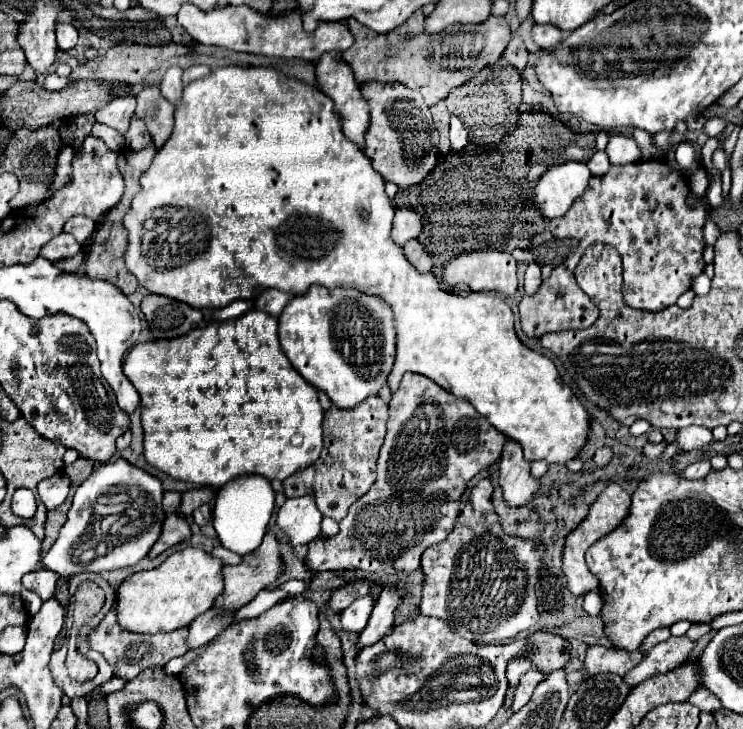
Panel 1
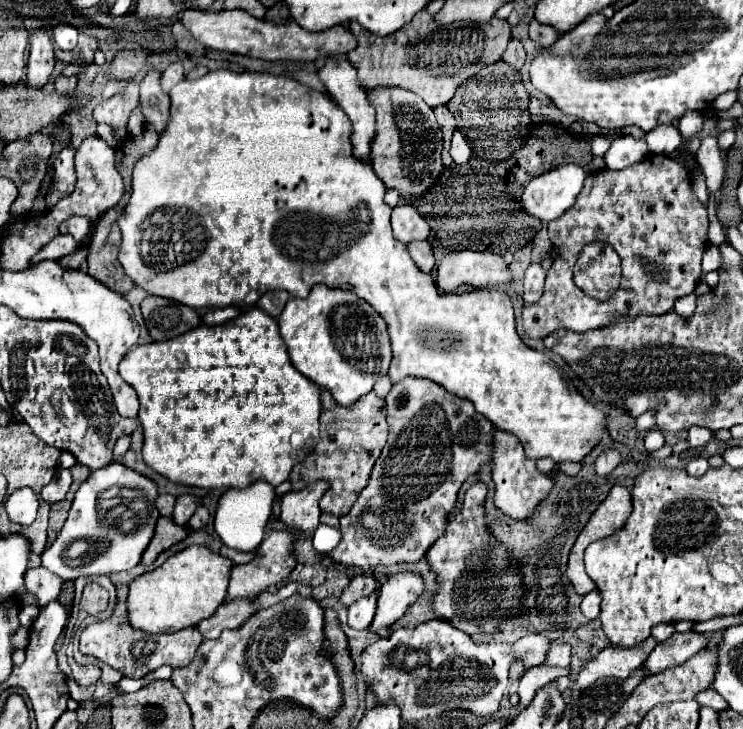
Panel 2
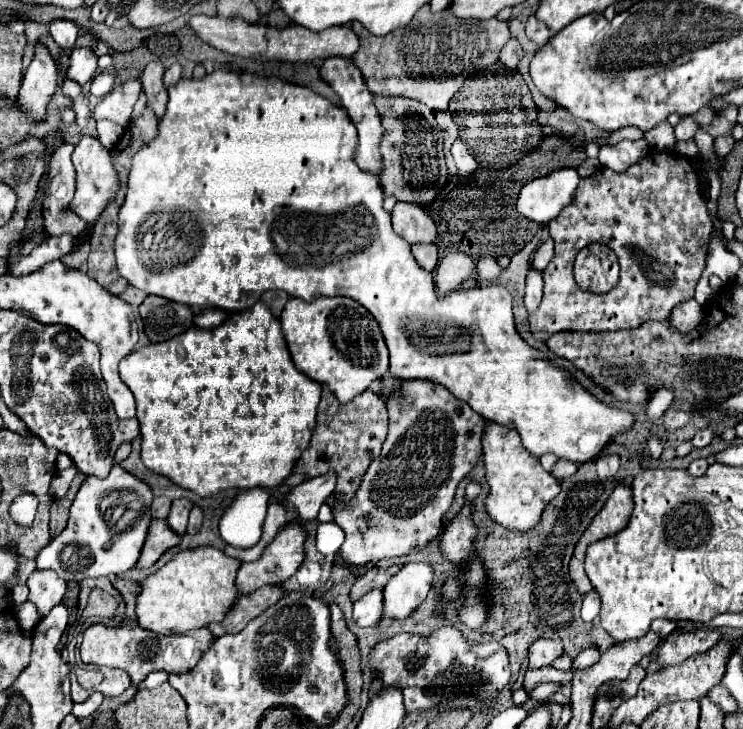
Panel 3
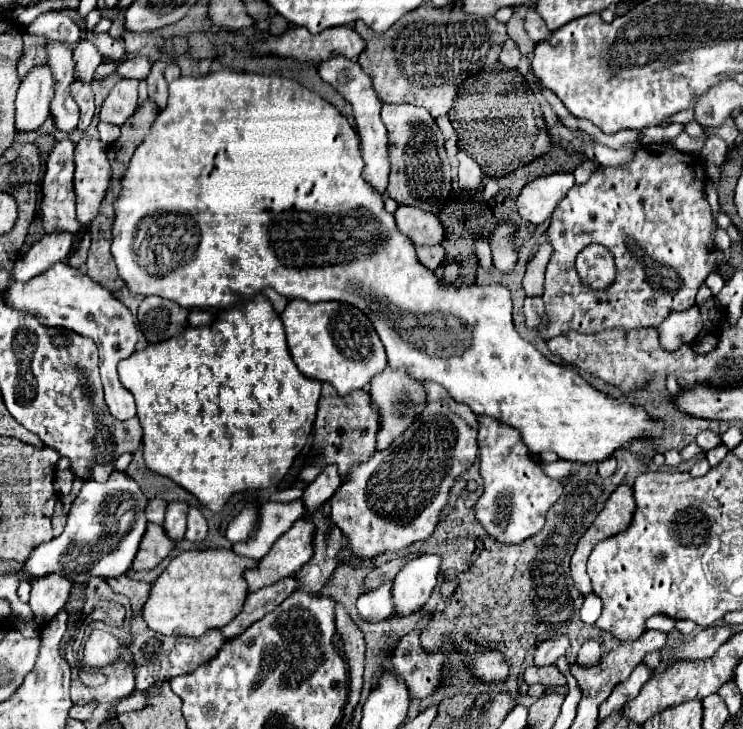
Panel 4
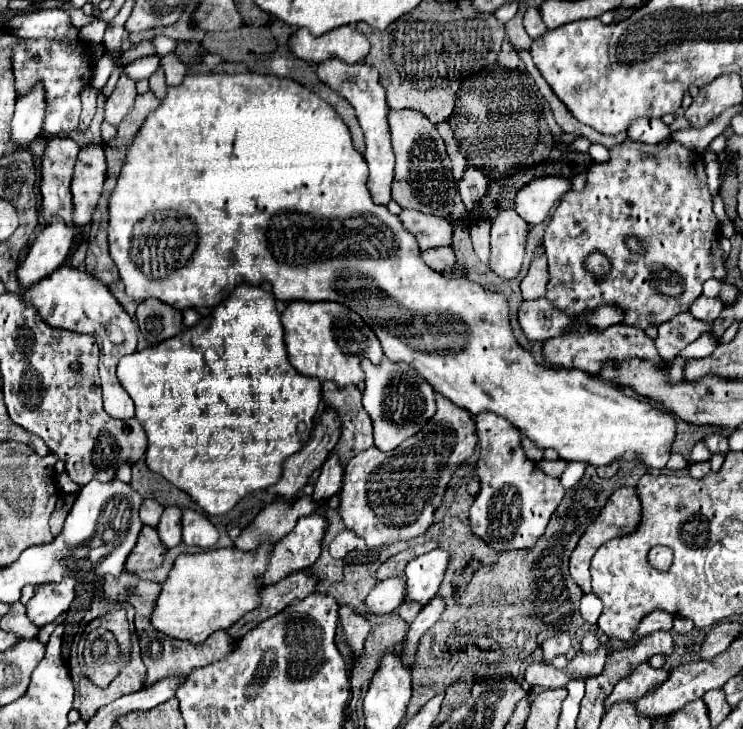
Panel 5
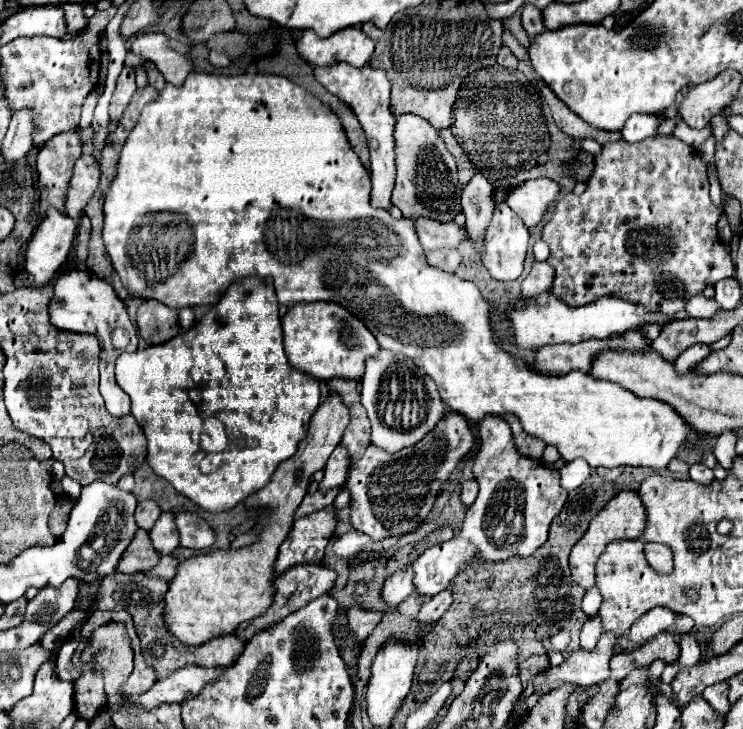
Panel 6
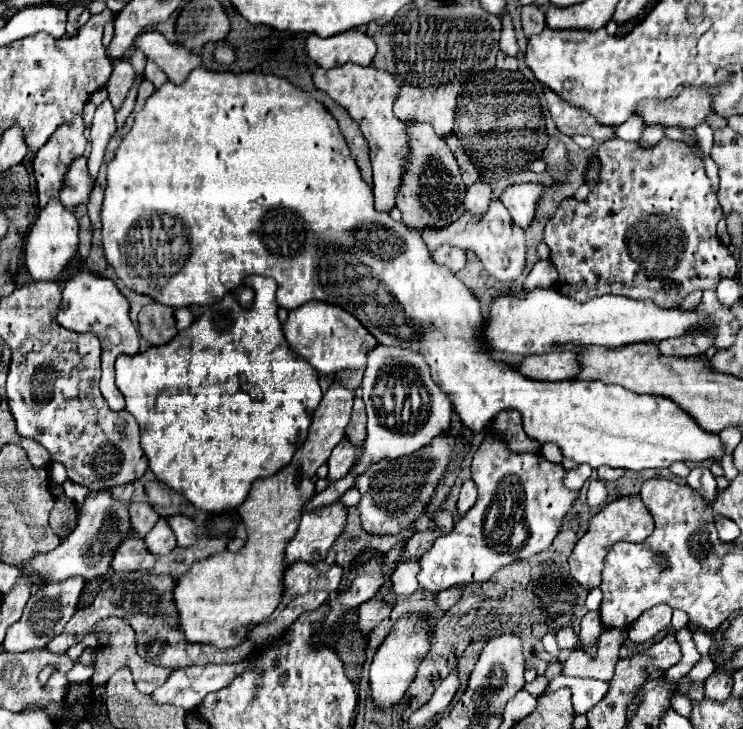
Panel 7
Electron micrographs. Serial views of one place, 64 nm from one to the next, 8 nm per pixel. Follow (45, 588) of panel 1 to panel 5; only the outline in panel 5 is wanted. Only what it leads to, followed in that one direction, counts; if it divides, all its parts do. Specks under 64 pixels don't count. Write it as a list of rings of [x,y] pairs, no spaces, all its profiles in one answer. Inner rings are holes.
[[[68,576],[62,584],[42,584],[42,588],[36,588],[34,598],[26,604],[30,622],[42,628],[64,614],[74,600],[74,586],[76,580]]]

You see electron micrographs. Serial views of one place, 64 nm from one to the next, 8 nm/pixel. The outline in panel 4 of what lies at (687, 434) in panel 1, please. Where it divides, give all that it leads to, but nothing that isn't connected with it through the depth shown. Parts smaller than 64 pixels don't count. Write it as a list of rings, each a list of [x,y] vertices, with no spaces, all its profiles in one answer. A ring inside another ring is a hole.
[[[704,430],[704,432],[700,432],[698,434],[698,438],[696,438],[696,442],[698,442],[698,446],[702,448],[702,450],[712,450],[712,448],[716,448],[716,446],[720,446],[722,444],[722,438],[720,438],[720,434],[714,434],[712,430]]]

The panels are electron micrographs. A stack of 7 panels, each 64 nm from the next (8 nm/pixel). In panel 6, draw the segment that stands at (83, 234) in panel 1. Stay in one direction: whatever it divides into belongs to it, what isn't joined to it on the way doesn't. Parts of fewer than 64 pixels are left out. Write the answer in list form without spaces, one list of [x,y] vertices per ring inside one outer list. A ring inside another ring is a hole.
[[[78,130],[60,132],[52,136],[38,152],[38,188],[40,188],[40,214],[50,206],[64,212],[66,188],[72,176],[72,166],[82,154],[82,140]]]

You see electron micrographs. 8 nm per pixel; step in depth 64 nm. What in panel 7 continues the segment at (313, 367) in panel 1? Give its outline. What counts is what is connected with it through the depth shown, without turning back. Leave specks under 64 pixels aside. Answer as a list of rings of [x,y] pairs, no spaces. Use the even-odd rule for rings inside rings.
[[[306,302],[302,308],[288,312],[288,320],[284,324],[284,336],[290,348],[306,358],[316,372],[320,374],[336,374],[344,368],[362,368],[366,364],[366,354],[374,348],[376,338],[356,320],[350,312],[342,310],[340,306],[328,302]]]

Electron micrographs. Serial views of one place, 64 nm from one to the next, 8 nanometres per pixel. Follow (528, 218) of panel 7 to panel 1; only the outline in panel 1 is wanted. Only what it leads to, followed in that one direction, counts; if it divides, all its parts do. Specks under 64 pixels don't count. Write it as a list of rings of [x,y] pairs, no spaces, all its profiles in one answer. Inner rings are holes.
[[[582,162],[554,166],[534,184],[530,200],[546,220],[558,218],[568,212],[578,196],[582,196],[590,176],[588,166]]]

